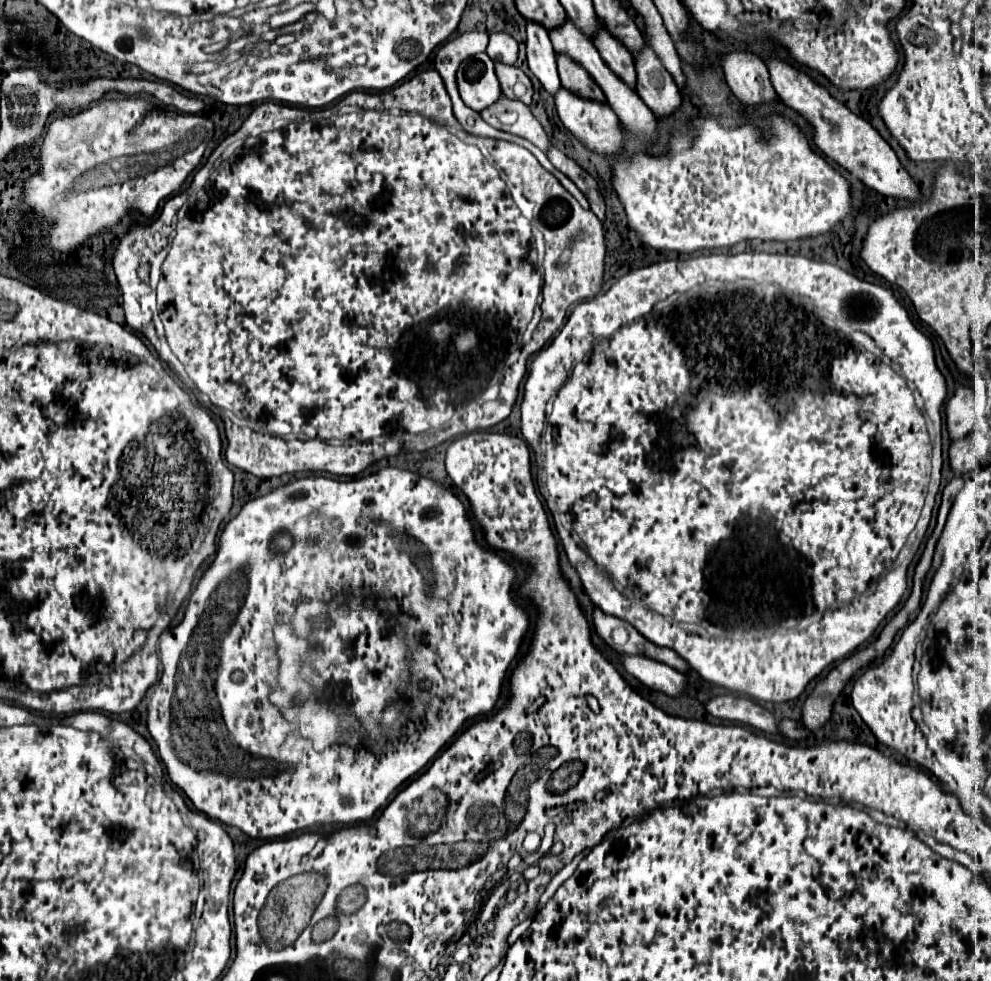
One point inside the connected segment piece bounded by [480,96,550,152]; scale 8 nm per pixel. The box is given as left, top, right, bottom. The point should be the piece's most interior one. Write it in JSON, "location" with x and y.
{"location":[512,116]}

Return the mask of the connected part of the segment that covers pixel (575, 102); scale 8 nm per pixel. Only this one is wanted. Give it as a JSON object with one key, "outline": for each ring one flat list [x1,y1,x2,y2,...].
{"outline":[[560,86,554,100,556,100,556,110,558,110,558,116,560,116,562,124,574,136,578,136,578,140,586,148,590,148,598,154,618,154,622,150,622,134,620,134,620,128,618,128,618,116,614,114,614,110,610,108,608,102,582,98,582,96,566,90,564,86]]}

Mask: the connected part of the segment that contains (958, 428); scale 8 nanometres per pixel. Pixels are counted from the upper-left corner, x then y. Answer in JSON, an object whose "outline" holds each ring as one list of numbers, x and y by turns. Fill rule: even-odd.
{"outline":[[958,386,946,404,946,424,952,440,966,436,974,426,974,390,972,386]]}

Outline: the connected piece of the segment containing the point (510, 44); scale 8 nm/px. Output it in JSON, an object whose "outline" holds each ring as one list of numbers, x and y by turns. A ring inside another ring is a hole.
{"outline":[[492,32,486,52,492,56,492,60,514,64,518,56,518,42,508,32]]}

